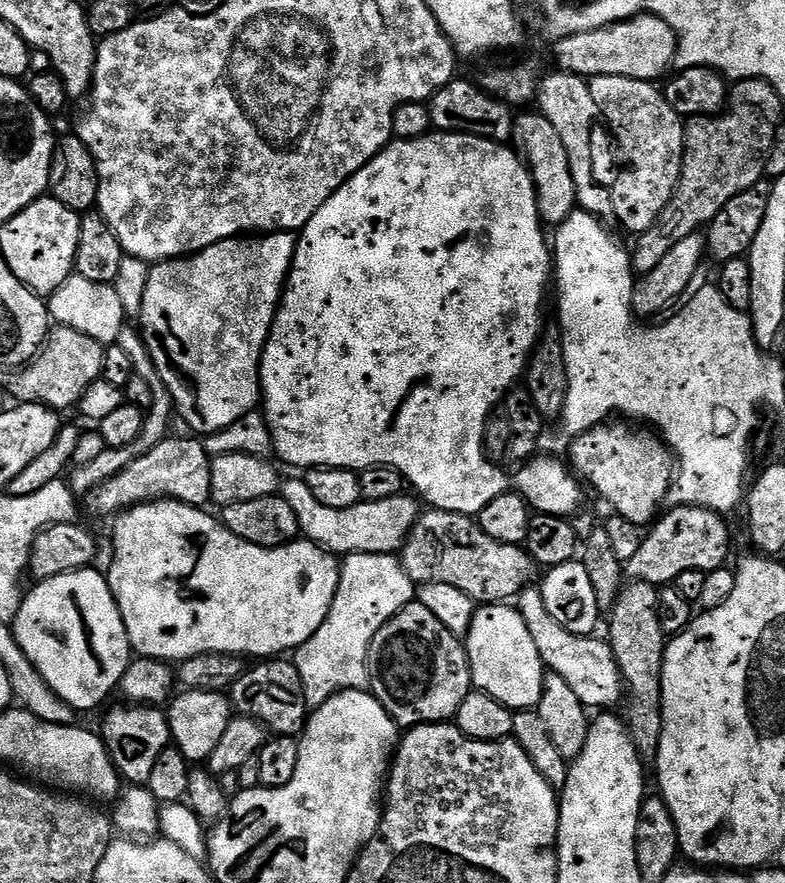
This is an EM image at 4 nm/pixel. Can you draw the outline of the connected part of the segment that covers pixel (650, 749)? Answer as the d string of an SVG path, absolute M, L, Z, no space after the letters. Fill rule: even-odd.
M629 583L621 591L616 605L610 609L610 616L612 616L612 625L609 626L606 636L626 681L628 709L622 712L622 716L628 725L632 741L640 750L641 757L652 758L660 748L664 729L664 719L660 709L660 683L666 637L660 621L660 594L657 585Z

